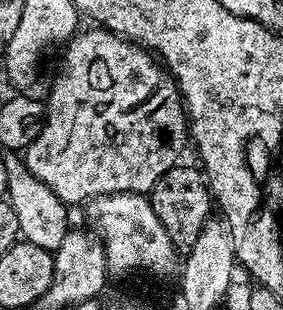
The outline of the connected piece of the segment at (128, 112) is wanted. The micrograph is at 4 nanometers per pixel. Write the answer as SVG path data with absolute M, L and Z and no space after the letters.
M92 28L96 30L81 29L67 43L68 51L64 54L64 71L56 78L56 83L52 86L52 91L46 97L46 113L40 134L23 151L22 157L29 171L42 180L47 188L50 188L54 195L67 204L73 202L87 203L93 198L100 198L104 194L121 194L130 192L131 194L147 195L154 188L154 184L164 173L177 165L181 161L180 153L184 150L184 141L187 143L190 138L190 123L186 113L186 107L180 96L180 88L176 84L176 79L168 73L167 69L143 46L137 46L135 42L129 42L127 38L121 38L118 34L113 34L110 30L103 28Z

